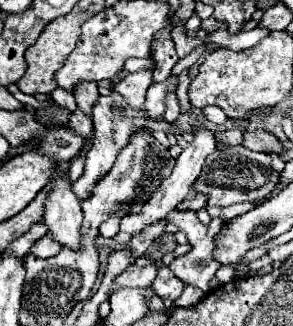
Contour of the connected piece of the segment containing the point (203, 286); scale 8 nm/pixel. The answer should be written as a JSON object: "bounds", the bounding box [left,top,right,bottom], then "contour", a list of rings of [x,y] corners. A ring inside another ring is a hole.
{"bounds":[166,212,219,294],"contour":[[[171,212],[166,222],[177,224],[189,238],[191,250],[171,262],[171,270],[191,286],[197,286],[205,294],[209,292],[209,282],[215,276],[219,264],[213,260],[215,240],[207,236],[207,226],[199,222],[195,212]]]}

